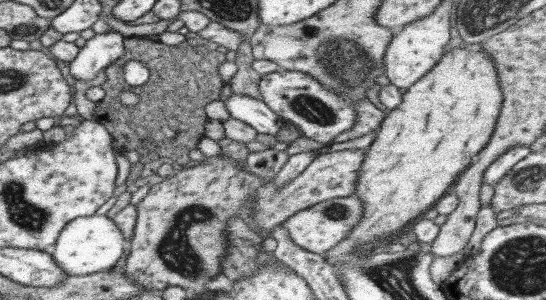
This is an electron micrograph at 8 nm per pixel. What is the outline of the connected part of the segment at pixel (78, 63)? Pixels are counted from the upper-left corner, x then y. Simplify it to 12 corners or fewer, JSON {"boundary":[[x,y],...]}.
{"boundary":[[97,35],[70,62],[70,75],[92,81],[120,59],[125,38]]}

